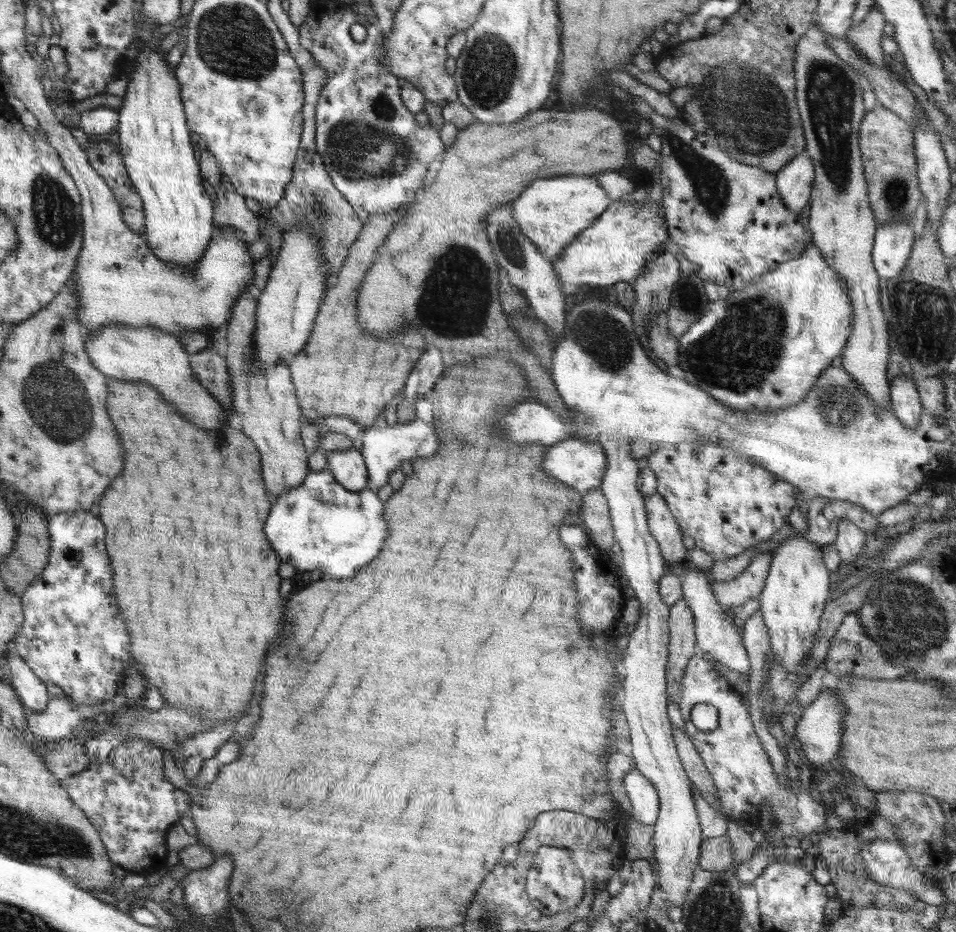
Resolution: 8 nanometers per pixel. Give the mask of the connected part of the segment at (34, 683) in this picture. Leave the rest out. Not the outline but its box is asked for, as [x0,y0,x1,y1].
[5,648,50,712]

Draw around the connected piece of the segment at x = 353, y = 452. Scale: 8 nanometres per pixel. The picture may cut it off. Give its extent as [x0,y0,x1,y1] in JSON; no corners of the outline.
[326,449,367,491]

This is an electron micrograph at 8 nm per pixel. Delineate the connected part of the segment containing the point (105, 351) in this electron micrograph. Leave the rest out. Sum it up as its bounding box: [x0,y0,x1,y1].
[85,323,233,432]

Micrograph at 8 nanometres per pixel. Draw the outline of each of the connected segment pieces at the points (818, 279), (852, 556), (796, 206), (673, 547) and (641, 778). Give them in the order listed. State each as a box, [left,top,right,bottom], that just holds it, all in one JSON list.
[[678,244,853,413],[833,517,866,563],[775,152,814,215],[645,491,687,569],[624,769,659,826]]

